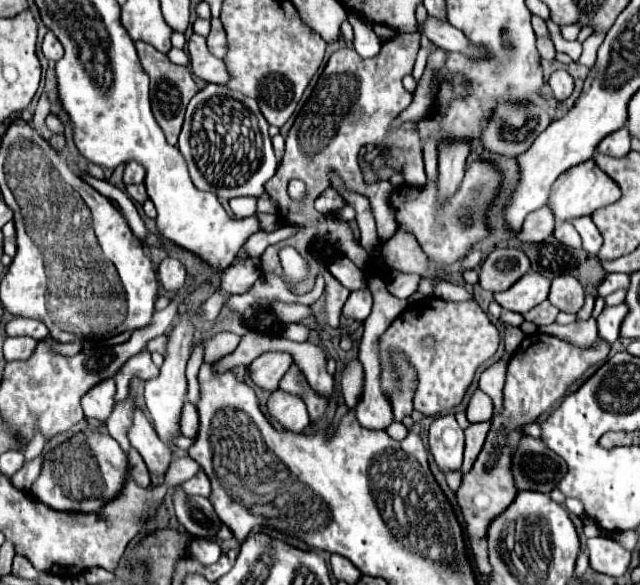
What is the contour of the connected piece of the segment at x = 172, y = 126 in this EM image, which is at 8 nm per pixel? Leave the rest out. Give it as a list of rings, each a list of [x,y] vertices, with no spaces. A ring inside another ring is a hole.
[[[136,42],[136,50],[138,50],[138,56],[140,56],[144,72],[150,76],[150,100],[152,100],[154,118],[160,124],[160,128],[164,130],[168,144],[176,146],[178,134],[180,134],[180,128],[182,128],[182,122],[184,122],[186,106],[188,106],[190,98],[198,92],[198,86],[194,84],[192,74],[190,74],[188,68],[172,64],[168,60],[168,56],[158,52],[158,50],[154,50],[154,46],[150,46],[146,42]]]

